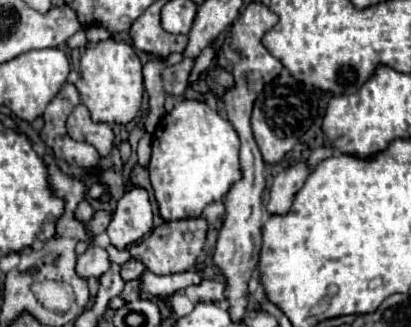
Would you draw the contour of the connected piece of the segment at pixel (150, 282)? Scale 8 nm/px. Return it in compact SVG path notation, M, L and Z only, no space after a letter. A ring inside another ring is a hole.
M189 270L183 274L169 274L169 276L157 276L157 274L143 274L141 276L141 288L151 292L153 296L171 296L177 290L183 290L187 286L193 284L201 284L203 282L203 274L197 270Z

